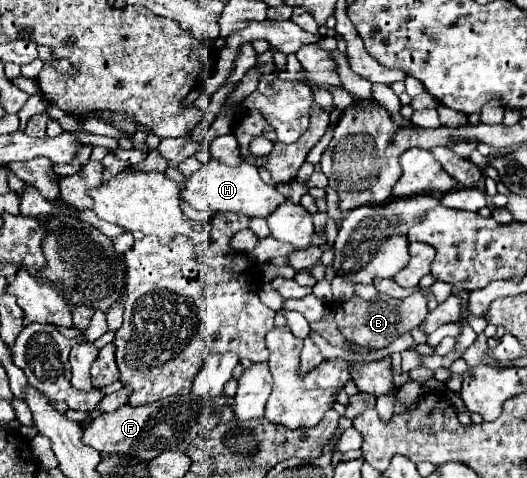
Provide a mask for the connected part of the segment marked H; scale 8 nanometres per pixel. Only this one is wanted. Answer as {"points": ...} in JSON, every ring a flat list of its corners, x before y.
{"points":[[211,158,203,168,199,168,195,174,191,174,187,178,185,188,181,190,181,196,185,202,189,202,193,208,197,210,213,210,213,212,243,212,247,216,259,216,265,218,269,216,273,210,277,210,277,206,281,206,281,202,285,202,287,198,273,186,267,186,257,168,243,162,237,168,231,168,227,164,217,162,215,158]]}

